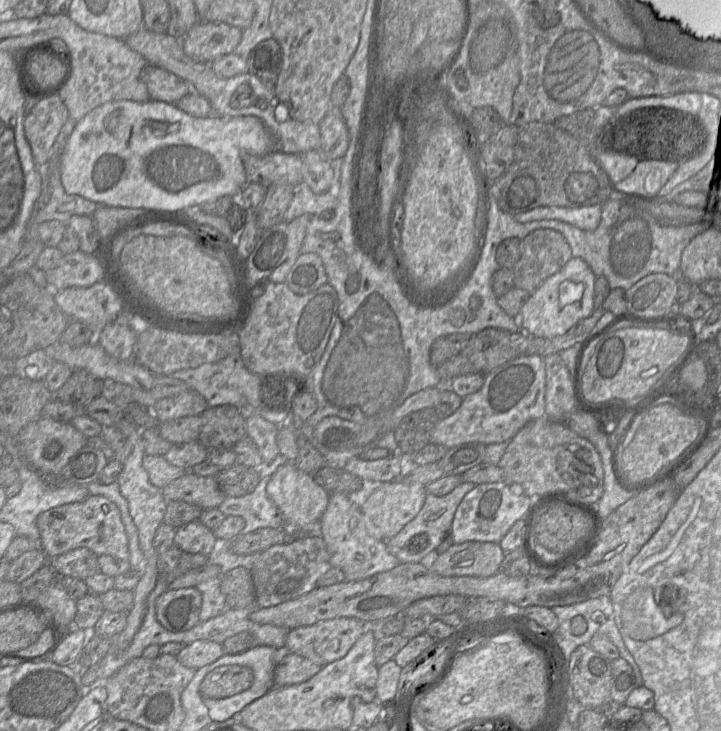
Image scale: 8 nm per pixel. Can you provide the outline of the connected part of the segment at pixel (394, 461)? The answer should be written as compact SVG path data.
M399 453L378 460L350 459L343 469L366 483L385 483L400 477L402 473L402 460Z

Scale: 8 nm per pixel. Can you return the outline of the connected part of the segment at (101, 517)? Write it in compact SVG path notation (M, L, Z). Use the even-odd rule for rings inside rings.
M89 495L84 500L63 504L41 512L36 518L39 547L48 558L77 548L87 548L97 556L109 555L128 561L128 537L118 507L104 496Z

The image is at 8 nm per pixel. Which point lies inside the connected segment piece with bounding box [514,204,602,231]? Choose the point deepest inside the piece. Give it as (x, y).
(588, 218)

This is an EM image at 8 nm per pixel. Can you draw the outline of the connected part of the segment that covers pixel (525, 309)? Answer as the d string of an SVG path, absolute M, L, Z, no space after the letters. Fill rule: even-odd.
M572 257L560 271L547 278L522 306L518 321L521 330L531 337L552 339L565 334L594 308L596 276L590 266L579 257Z

